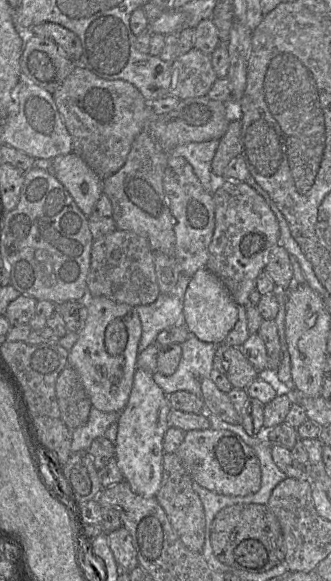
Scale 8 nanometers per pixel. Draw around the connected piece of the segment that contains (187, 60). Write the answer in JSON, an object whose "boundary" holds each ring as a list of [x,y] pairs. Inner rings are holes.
{"boundary":[[[192,48],[170,63],[169,95],[180,100],[207,96],[217,78],[211,55]]]}

